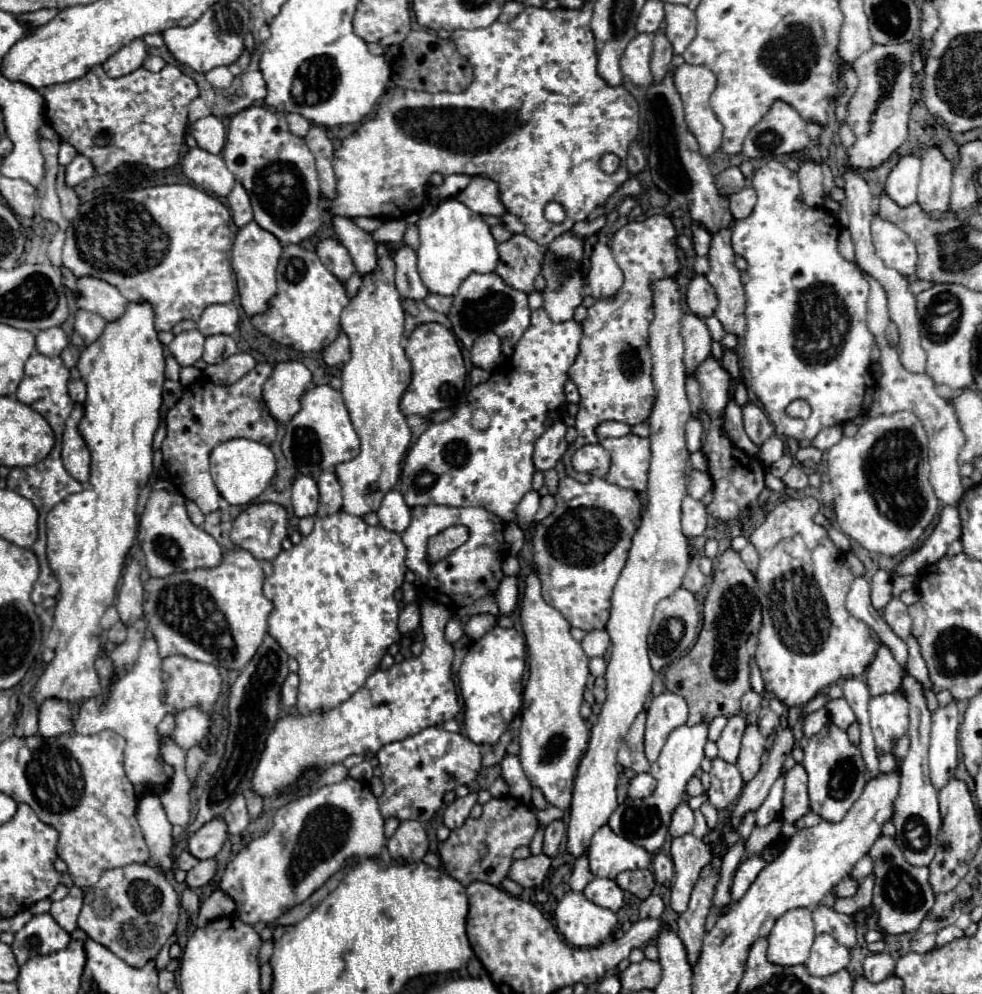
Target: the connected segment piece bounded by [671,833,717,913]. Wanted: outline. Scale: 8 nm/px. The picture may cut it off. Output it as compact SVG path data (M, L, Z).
M692 833L671 839L671 859L675 863L675 883L671 887L671 909L683 913L703 867L713 863L717 841L705 843Z

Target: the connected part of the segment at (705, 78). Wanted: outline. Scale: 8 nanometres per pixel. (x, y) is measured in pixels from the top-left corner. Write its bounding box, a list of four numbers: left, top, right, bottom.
[675,65,723,157]

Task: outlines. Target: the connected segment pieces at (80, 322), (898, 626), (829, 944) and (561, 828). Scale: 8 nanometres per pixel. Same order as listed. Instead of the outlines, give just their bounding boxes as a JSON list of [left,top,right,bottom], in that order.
[[75,309,105,345],[883,599,911,639],[805,935,849,977],[543,819,567,857]]

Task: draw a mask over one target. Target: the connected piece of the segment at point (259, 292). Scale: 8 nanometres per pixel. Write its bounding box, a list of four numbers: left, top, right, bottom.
[231,221,283,317]

